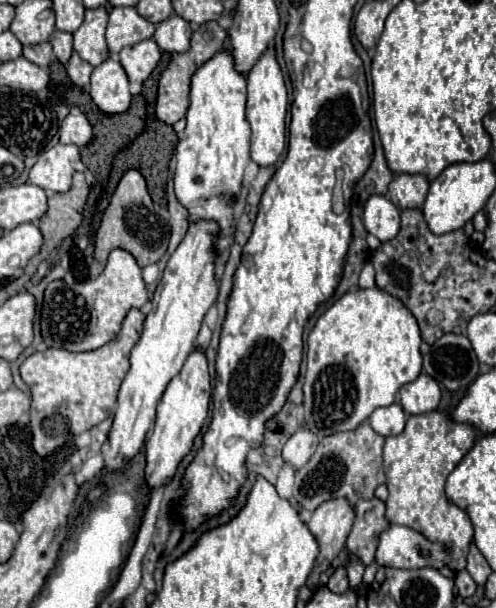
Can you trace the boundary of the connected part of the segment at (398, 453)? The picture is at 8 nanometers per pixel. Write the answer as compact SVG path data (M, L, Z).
M430 412L430 414L418 414L408 416L406 428L398 436L388 436L384 446L384 474L386 474L386 486L388 486L388 500L386 500L386 520L390 524L404 524L408 528L414 528L416 532L422 532L430 542L444 544L446 552L450 554L450 562L446 568L450 568L454 574L466 568L466 556L472 542L472 522L464 510L450 504L444 494L444 484L448 474L458 466L458 462L466 456L466 452L476 442L476 430L468 424L456 424L450 420L448 414Z

